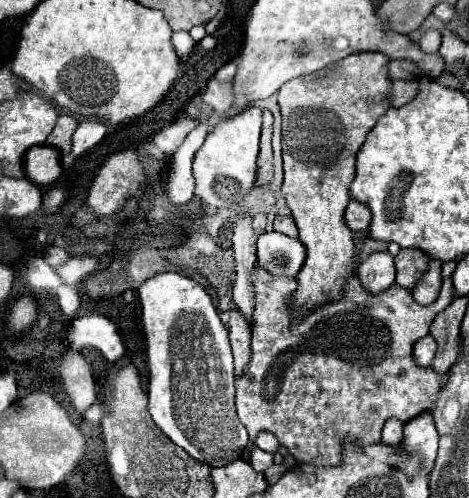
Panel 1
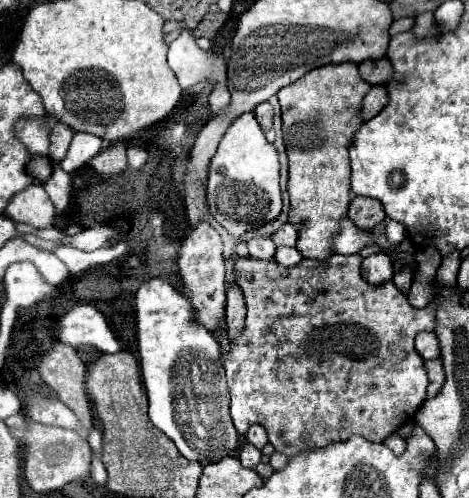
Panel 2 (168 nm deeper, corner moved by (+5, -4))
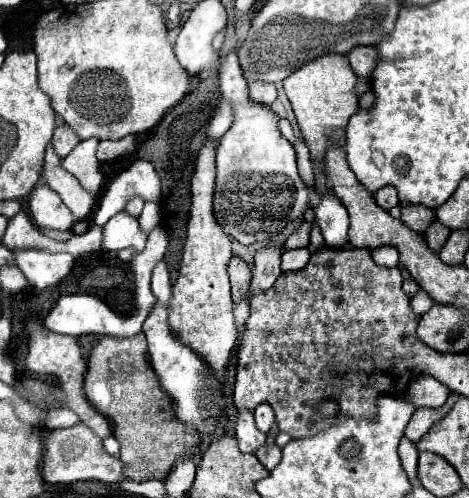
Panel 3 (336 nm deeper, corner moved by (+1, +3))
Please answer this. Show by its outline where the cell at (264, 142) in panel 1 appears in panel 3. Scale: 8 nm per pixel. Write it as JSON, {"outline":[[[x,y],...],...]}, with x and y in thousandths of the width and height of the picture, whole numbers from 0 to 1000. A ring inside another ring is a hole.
{"outline":[[[544,165],[544,169],[531,169],[531,193],[535,193],[544,205],[586,205],[591,181],[586,181],[582,169]]]}

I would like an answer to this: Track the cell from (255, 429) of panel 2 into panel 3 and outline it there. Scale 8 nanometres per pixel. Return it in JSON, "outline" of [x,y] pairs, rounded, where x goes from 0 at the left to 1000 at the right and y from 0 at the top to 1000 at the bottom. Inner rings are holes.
{"outline":[[[557,811],[557,815],[548,815],[544,827],[539,827],[539,835],[544,835],[544,851],[548,851],[548,859],[552,859],[561,871],[569,871],[574,859],[578,859],[578,851],[586,847],[586,839],[582,839],[582,823],[574,819],[574,811]]]}

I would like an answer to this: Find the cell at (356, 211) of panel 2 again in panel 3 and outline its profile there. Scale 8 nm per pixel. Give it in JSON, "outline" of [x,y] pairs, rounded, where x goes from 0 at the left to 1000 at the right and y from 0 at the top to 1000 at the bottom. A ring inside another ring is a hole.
{"outline":[[[821,373],[812,378],[808,386],[800,386],[800,406],[804,414],[812,414],[817,422],[834,422],[842,414],[851,414],[851,398],[846,398],[846,382],[838,382],[834,373]]]}

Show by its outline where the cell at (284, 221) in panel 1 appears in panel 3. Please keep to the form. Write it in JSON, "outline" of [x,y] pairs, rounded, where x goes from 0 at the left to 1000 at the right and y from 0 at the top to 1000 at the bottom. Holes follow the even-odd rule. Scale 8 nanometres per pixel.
{"outline":[[[646,442],[646,446],[633,454],[633,462],[608,482],[608,502],[659,494],[659,462],[663,462],[663,450],[659,450],[655,442]]]}

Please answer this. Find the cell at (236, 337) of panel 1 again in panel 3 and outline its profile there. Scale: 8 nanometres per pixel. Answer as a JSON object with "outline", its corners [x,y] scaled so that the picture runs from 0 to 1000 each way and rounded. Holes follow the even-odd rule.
{"outline":[[[505,514],[493,518],[488,526],[488,558],[493,558],[493,586],[497,586],[497,606],[514,606],[531,582],[535,566],[535,538]]]}

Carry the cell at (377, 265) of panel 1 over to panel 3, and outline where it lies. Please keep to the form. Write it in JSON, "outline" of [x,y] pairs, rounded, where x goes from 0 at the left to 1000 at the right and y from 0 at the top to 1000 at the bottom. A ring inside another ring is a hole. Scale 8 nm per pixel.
{"outline":[[[812,494],[791,506],[791,518],[804,534],[846,534],[851,506],[838,494]]]}

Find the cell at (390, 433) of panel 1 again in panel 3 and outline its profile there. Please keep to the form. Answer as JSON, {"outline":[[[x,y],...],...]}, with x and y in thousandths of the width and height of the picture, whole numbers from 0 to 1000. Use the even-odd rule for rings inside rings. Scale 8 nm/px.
{"outline":[[[864,876],[851,888],[851,920],[855,920],[855,932],[868,948],[868,956],[876,960],[876,968],[885,968],[889,964],[889,920],[893,920],[893,912],[889,912],[885,892]]]}

